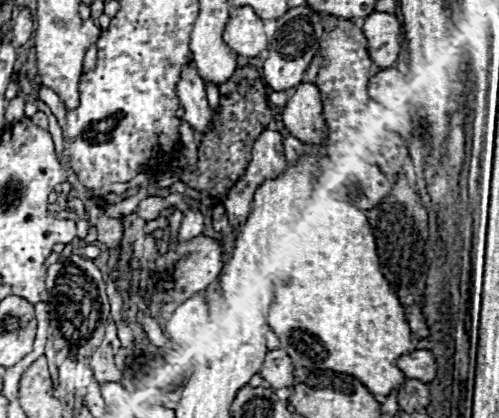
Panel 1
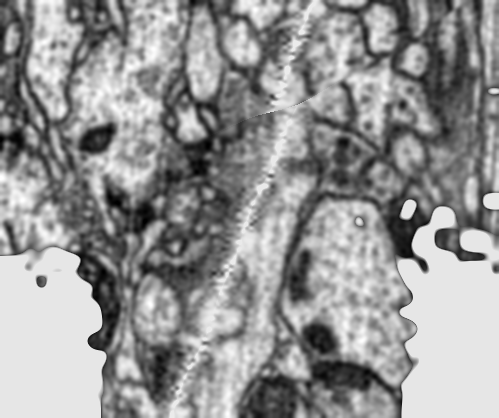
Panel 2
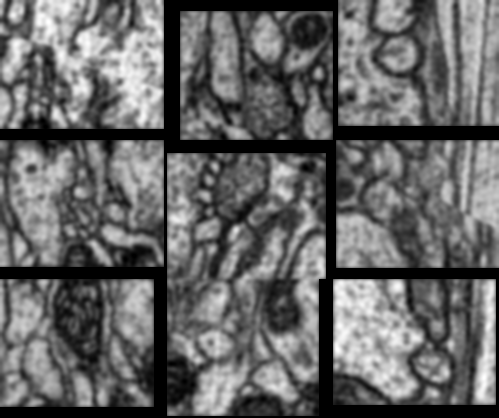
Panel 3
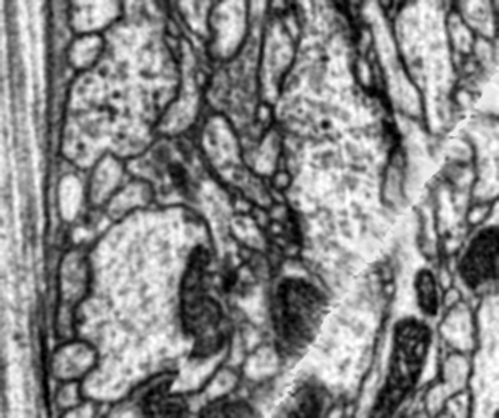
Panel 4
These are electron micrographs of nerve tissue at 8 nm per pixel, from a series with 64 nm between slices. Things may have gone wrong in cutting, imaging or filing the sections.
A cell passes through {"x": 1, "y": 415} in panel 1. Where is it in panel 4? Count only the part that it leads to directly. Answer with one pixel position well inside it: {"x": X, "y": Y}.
{"x": 457, "y": 405}

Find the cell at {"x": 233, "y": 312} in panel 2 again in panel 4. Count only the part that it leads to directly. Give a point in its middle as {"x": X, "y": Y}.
{"x": 263, "y": 364}

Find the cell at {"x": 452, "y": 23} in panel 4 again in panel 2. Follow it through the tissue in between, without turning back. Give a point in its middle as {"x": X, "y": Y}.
{"x": 12, "y": 37}

